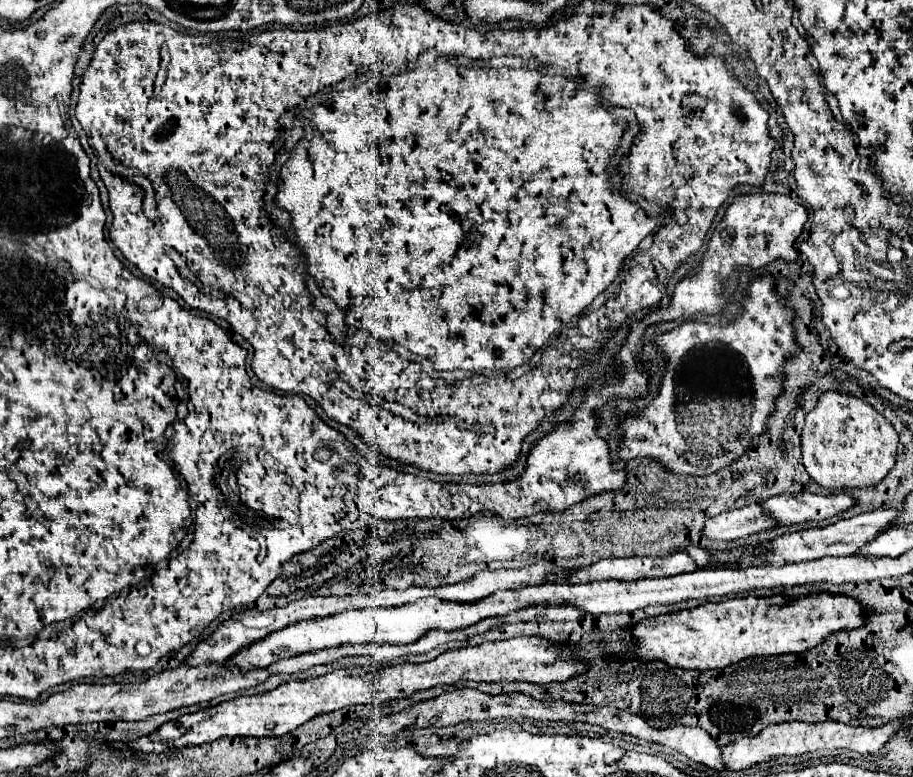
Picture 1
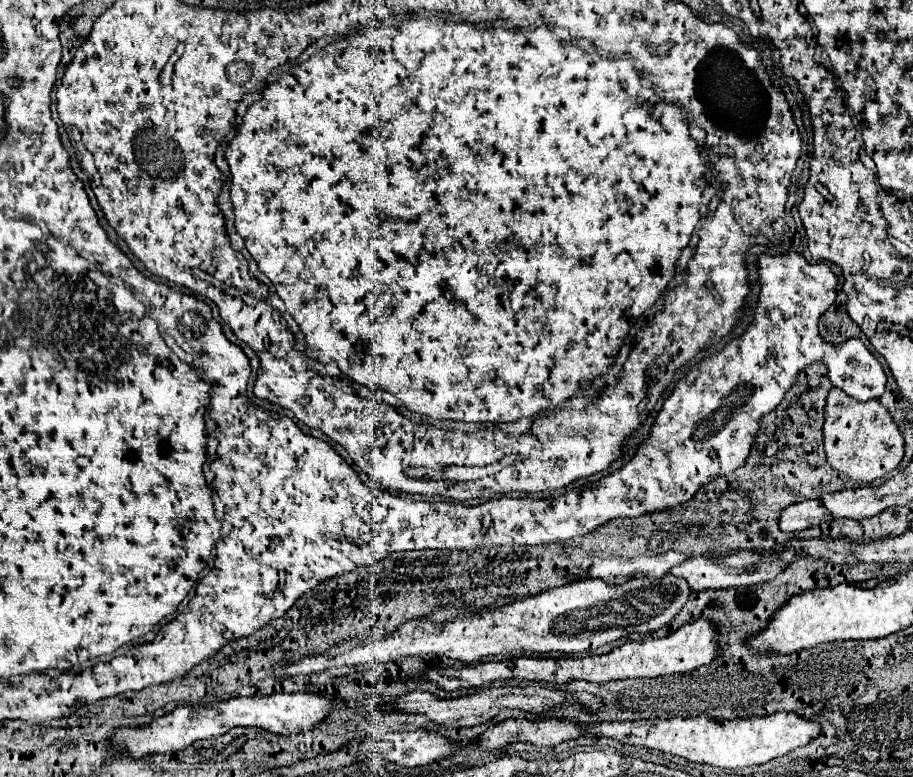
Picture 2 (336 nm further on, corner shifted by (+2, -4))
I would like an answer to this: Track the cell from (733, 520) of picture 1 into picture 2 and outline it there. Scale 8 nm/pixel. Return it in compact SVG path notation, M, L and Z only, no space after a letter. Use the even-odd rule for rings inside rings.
M803 500L787 506L781 512L779 528L783 532L797 532L811 526L819 526L821 522L827 522L827 520L833 520L833 518L829 512L823 512L823 506L819 504L819 500Z

